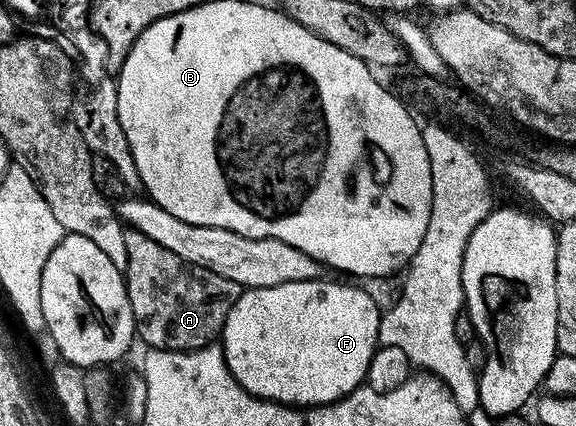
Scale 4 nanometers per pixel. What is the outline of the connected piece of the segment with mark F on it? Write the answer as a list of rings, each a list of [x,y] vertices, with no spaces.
[[[329,280],[279,283],[279,287],[245,289],[241,294],[241,298],[235,303],[235,307],[231,307],[225,325],[219,334],[219,344],[221,350],[225,353],[225,362],[231,371],[231,375],[235,375],[237,382],[251,395],[262,397],[264,401],[277,401],[281,405],[312,407],[315,405],[330,405],[333,401],[338,401],[340,397],[347,396],[351,391],[362,388],[367,375],[367,367],[371,363],[371,355],[379,347],[377,336],[379,335],[382,310],[377,309],[376,299],[367,290],[360,289],[357,285],[344,285],[341,281]]]

